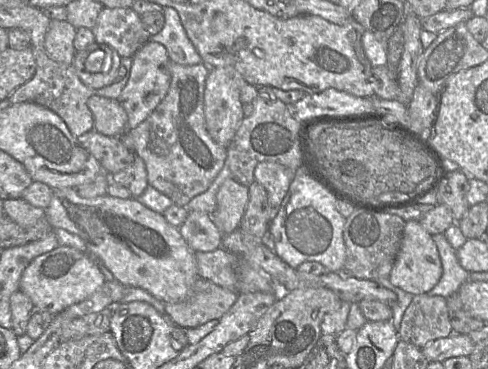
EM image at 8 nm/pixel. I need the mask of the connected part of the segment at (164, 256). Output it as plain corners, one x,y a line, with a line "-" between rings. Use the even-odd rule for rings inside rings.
74,188
53,189
50,204
44,214
53,229
61,228
78,235
84,241
88,253
96,256
116,281
126,287
143,289
165,304
185,300
192,285
199,278
195,251
181,237
179,229
170,225
162,214
150,210
136,198
120,199
107,194
83,198

